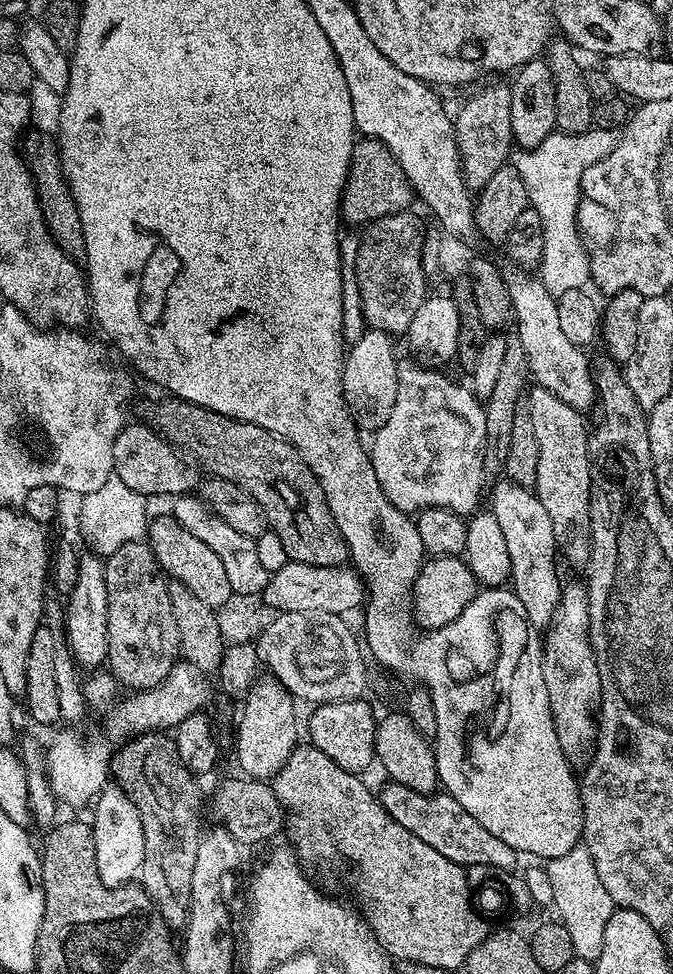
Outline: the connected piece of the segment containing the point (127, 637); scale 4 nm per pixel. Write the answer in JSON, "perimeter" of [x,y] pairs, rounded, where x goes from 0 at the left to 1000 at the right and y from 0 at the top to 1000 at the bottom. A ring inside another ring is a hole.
{"perimeter":[[[207,554],[181,559],[175,565],[156,574],[159,604],[159,683],[180,703],[190,703],[201,709],[232,706],[242,702],[253,688],[267,674],[267,655],[254,625],[250,599],[232,575],[226,563]]]}

